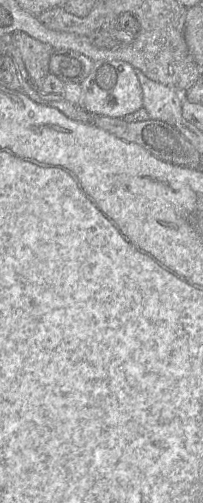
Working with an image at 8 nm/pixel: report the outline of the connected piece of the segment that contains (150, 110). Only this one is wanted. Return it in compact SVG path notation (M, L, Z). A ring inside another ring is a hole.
M139 70L136 73L142 89L143 108L149 117L171 124L179 130L179 126L186 122L182 115L182 93L150 80Z

